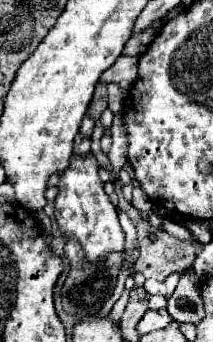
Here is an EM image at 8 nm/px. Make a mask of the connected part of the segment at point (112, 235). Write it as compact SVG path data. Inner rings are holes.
M93 155L87 157L71 157L71 167L63 171L61 181L57 185L59 193L55 199L55 219L59 231L65 239L75 239L85 251L85 259L89 263L101 263L109 253L123 253L125 249L125 231L119 225L117 207L109 201L103 191L103 181L97 175L99 163Z

